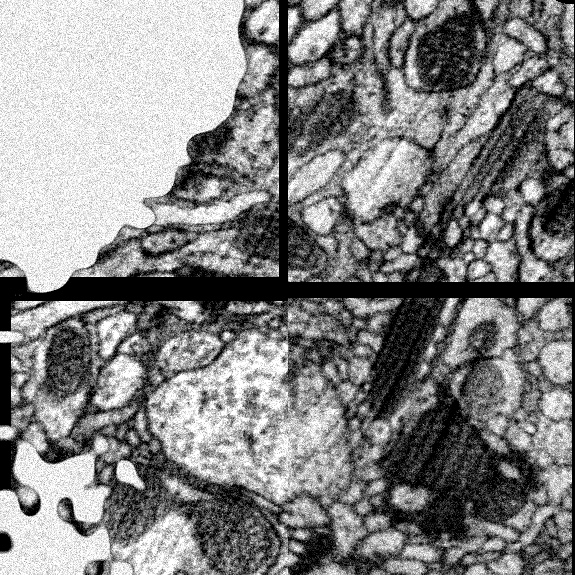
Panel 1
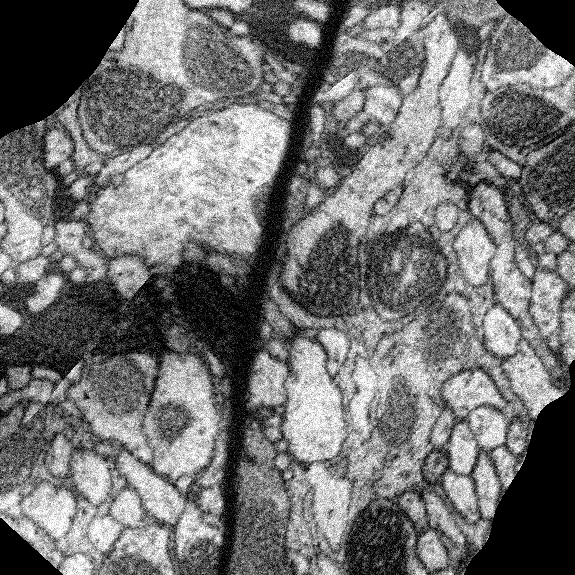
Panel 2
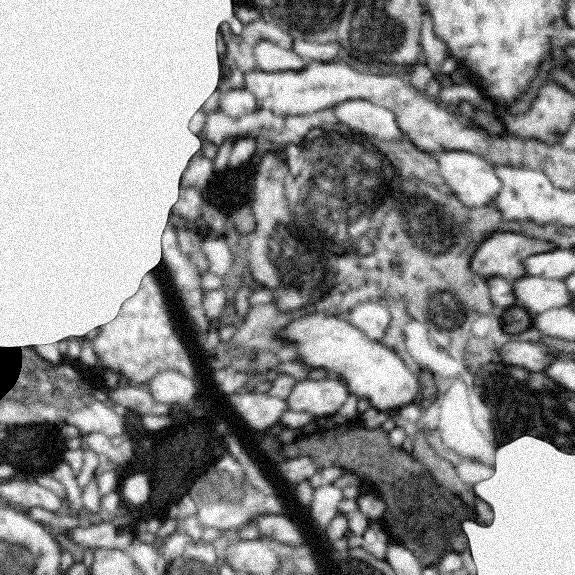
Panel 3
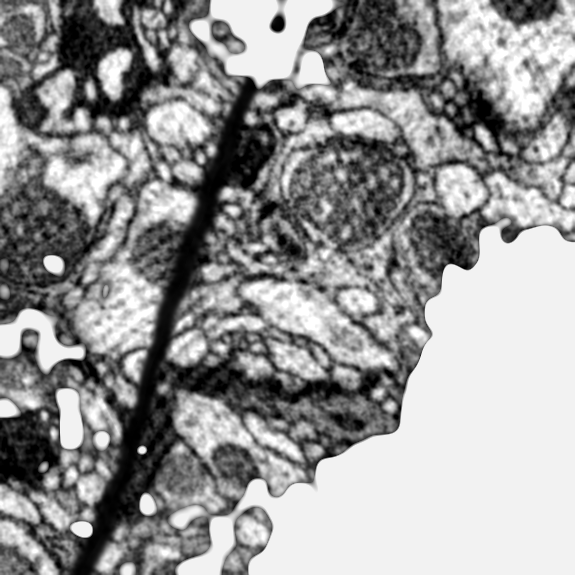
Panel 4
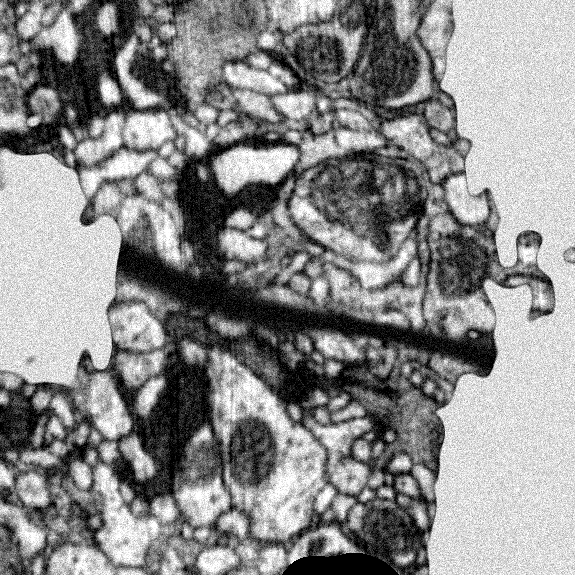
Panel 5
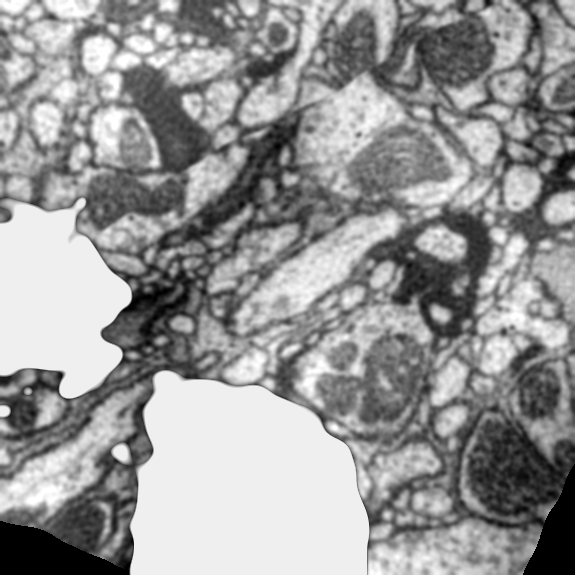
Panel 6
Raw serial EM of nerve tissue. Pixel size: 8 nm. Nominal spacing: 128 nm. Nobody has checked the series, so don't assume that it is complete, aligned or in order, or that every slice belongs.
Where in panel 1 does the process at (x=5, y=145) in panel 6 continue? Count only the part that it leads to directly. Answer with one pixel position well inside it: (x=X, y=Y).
(x=556, y=403)

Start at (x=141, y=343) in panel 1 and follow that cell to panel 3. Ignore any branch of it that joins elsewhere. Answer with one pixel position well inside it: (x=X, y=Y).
(x=321, y=85)

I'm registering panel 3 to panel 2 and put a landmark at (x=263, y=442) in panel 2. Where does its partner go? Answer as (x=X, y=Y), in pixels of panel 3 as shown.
(x=365, y=440)

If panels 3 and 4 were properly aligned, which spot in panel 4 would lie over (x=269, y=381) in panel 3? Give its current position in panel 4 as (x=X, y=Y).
(x=254, y=336)

